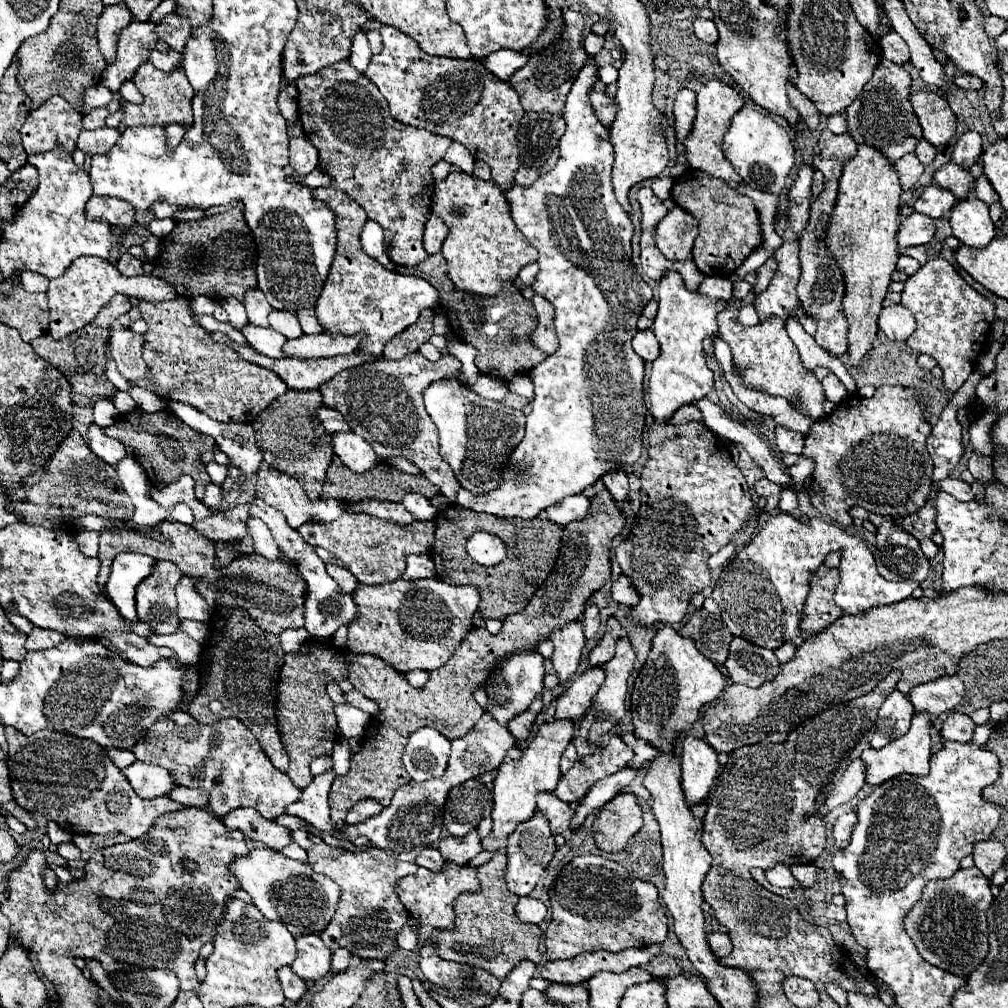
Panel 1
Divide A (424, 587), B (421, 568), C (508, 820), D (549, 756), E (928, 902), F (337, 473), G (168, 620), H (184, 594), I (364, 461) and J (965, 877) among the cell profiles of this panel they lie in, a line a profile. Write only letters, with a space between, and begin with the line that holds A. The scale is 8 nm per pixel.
A
B
C D
E J
F
G
H
I

